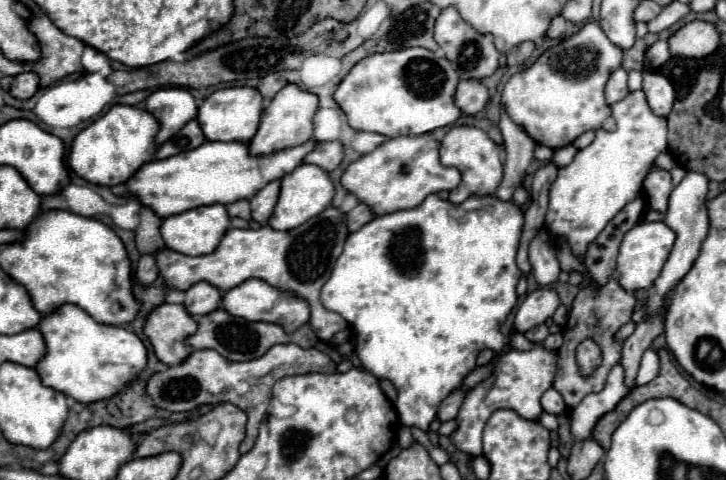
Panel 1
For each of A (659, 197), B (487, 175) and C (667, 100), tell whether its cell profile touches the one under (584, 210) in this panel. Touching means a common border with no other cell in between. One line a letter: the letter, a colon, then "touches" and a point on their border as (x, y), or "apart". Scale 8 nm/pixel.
A: touches (643, 179)
B: apart
C: touches (649, 105)

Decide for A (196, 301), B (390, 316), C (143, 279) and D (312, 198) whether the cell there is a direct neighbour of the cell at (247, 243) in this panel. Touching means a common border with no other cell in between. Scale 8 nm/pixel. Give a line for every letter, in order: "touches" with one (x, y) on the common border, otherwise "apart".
A: touches (207, 283)
B: touches (327, 280)
C: touches (156, 266)
D: touches (298, 225)

